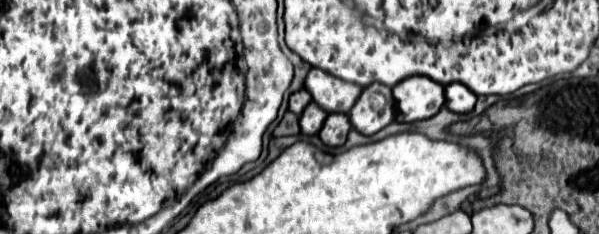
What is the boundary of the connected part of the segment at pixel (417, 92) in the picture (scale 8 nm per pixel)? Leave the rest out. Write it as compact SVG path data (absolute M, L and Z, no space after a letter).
M414 75L412 79L402 79L394 89L396 121L414 123L434 117L444 105L444 85L436 83L424 75Z

